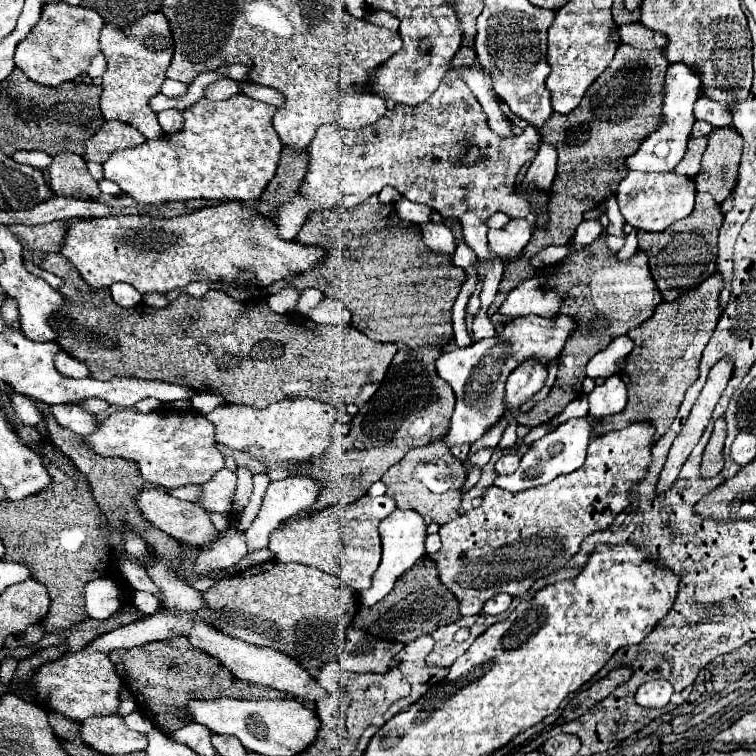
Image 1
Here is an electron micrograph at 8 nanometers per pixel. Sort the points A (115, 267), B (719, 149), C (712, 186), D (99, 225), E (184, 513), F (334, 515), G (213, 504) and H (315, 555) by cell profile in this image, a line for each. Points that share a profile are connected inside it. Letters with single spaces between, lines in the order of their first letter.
A D
B C
E
F H
G

